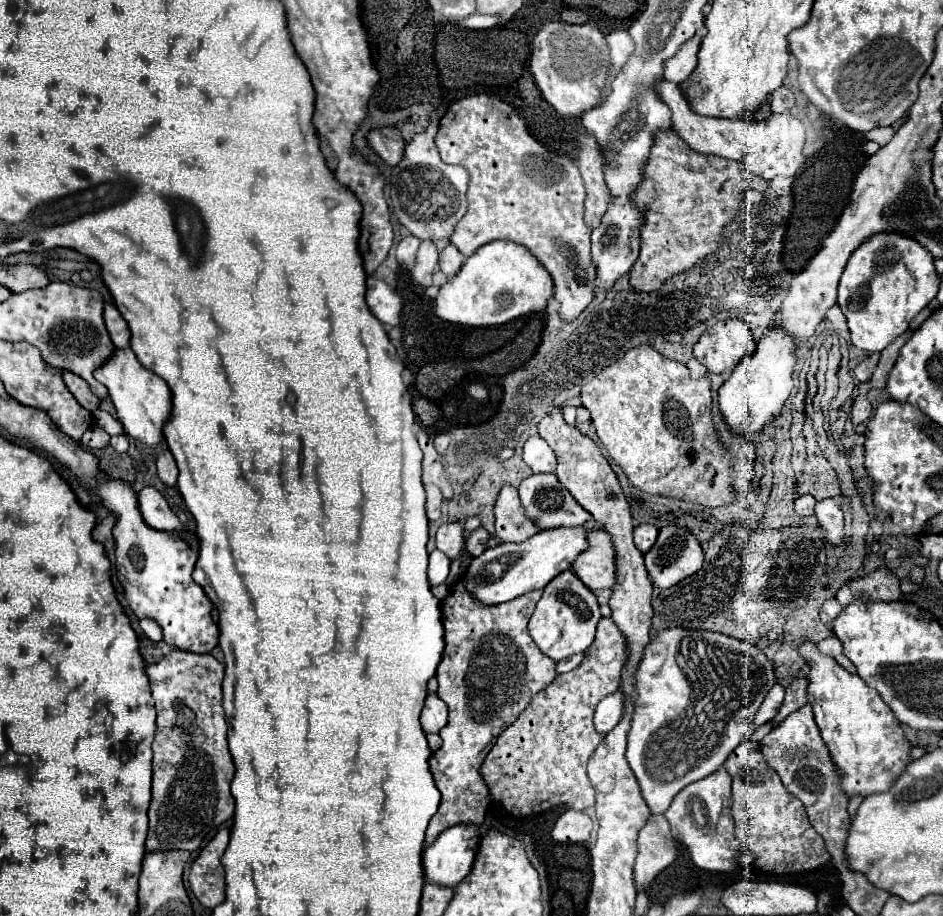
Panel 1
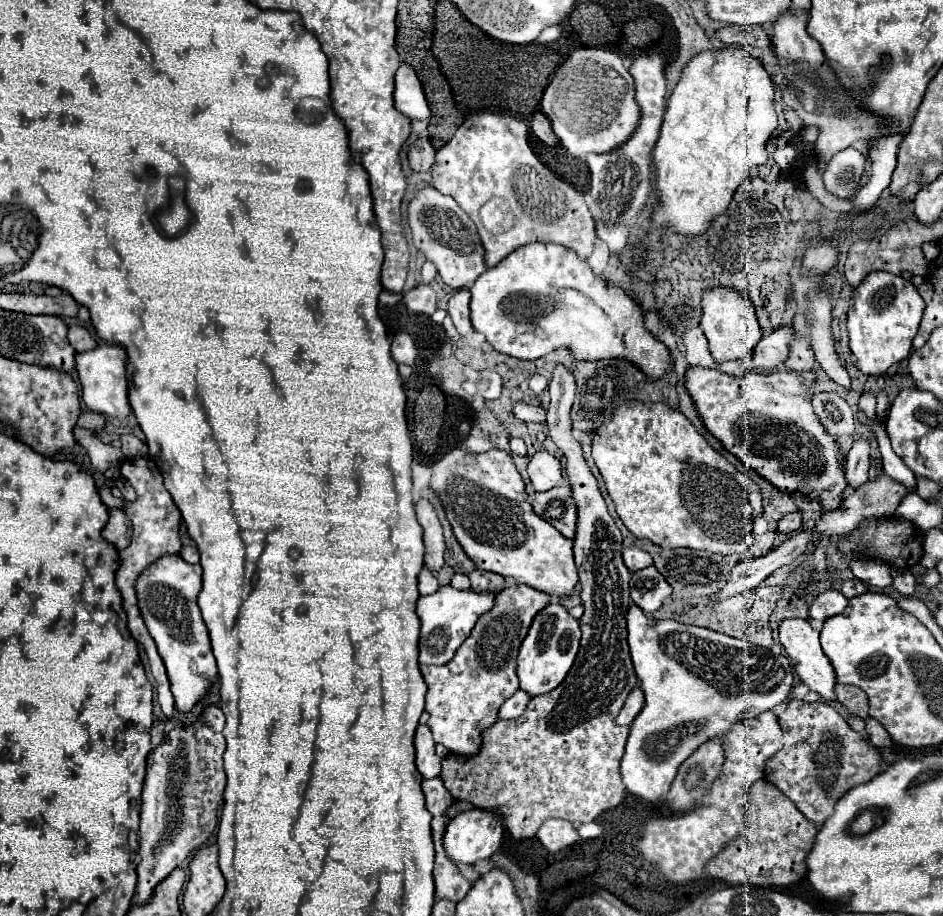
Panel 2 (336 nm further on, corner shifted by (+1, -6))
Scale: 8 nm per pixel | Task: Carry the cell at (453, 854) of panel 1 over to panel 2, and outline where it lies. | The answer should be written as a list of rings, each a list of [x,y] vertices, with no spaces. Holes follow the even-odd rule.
[[[480,808],[460,812],[448,822],[444,832],[444,850],[456,864],[474,864],[490,858],[502,842],[502,818],[496,812]]]

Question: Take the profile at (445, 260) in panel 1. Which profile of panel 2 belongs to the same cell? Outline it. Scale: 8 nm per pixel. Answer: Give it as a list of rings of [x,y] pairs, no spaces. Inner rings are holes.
[[[460,288],[458,292],[452,292],[450,300],[448,300],[448,314],[456,326],[456,330],[460,334],[468,334],[472,330],[472,324],[470,324],[470,308],[468,308],[468,302],[470,302],[470,290],[468,288]]]

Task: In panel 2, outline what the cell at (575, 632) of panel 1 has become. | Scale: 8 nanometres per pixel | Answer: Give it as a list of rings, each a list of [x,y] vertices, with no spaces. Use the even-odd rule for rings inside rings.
[[[558,602],[548,604],[538,612],[532,620],[532,626],[520,646],[518,654],[518,678],[520,678],[520,690],[526,690],[528,694],[544,694],[554,690],[568,674],[580,644],[580,624],[574,616],[570,616],[568,608],[564,608]]]

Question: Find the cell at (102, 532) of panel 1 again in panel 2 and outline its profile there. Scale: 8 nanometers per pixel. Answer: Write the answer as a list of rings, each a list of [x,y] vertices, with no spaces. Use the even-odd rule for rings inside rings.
[[[118,508],[110,510],[110,520],[102,530],[102,538],[106,538],[106,542],[110,542],[110,544],[116,544],[118,550],[124,550],[130,544],[132,524],[122,510],[118,510]]]

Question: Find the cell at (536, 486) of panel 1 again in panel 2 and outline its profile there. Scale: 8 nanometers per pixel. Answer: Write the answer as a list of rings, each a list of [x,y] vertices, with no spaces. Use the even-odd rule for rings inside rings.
[[[560,484],[548,492],[536,494],[532,502],[534,512],[550,522],[562,536],[574,538],[576,534],[576,504],[566,484]]]

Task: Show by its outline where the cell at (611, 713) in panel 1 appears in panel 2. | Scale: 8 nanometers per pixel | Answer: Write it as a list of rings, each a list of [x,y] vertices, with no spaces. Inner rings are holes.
[[[636,686],[636,688],[628,694],[628,698],[626,698],[626,702],[624,702],[622,710],[620,710],[620,714],[616,716],[616,724],[618,724],[618,726],[630,726],[632,720],[636,718],[636,714],[642,710],[642,706],[644,706],[644,694],[642,694],[642,690]]]

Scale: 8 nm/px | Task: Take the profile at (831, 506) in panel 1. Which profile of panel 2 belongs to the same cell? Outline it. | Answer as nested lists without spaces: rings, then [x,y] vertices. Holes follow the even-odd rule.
[[[856,440],[844,464],[844,480],[852,490],[858,490],[860,484],[868,482],[868,466],[870,466],[870,444],[866,440]]]

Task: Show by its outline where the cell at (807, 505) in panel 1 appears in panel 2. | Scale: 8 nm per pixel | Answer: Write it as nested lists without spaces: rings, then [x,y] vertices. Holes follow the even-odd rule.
[[[794,512],[794,514],[786,514],[780,522],[778,522],[778,532],[782,534],[790,534],[802,528],[802,514]]]

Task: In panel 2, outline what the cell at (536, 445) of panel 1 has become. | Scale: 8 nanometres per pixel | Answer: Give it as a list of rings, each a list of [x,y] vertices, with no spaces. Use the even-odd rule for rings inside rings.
[[[540,450],[530,458],[528,476],[536,492],[546,492],[564,480],[560,460],[546,450]]]

